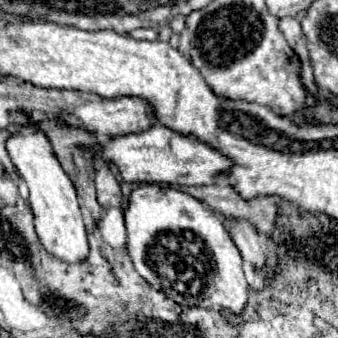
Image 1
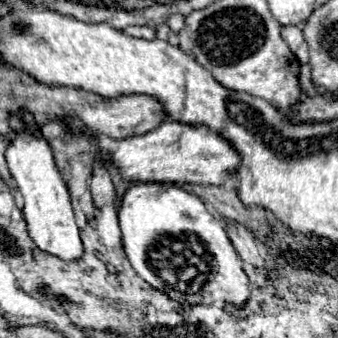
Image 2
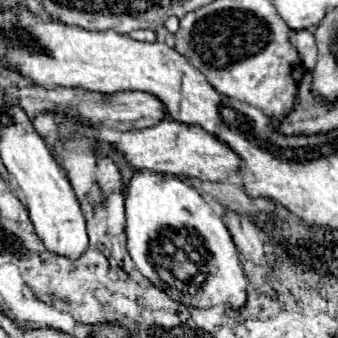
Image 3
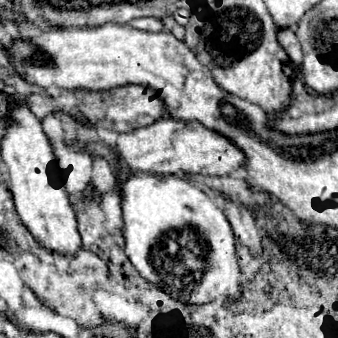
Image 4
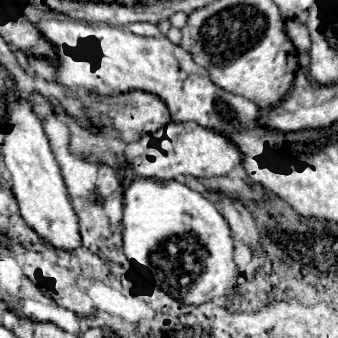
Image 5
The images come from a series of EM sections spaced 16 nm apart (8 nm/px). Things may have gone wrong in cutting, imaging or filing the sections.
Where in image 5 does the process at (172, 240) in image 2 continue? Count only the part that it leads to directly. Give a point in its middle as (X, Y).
(175, 240)

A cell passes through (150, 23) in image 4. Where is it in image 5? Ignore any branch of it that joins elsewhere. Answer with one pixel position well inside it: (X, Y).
(145, 30)

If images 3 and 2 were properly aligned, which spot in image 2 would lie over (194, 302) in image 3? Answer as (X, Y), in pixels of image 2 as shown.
(196, 298)

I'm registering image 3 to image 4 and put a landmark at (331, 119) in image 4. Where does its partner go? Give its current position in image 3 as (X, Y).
(330, 122)

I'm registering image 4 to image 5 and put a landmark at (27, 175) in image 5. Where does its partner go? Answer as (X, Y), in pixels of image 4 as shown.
(23, 169)

